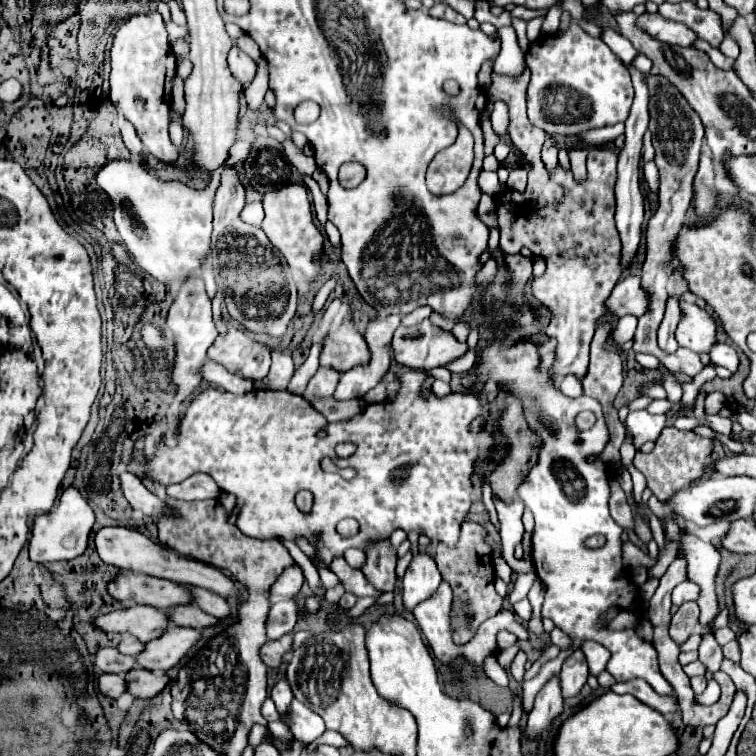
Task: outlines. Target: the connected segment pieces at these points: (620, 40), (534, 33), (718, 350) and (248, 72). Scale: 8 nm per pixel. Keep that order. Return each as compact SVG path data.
M604 28L604 34L602 34L602 40L610 46L610 50L620 58L624 60L624 64L630 66L632 58L638 56L638 50L634 50L634 46L618 32L614 32L612 28Z
M544 16L536 17L527 22L527 38L529 44L537 40L541 35L541 27L544 21Z
M720 342L712 346L712 350L710 350L710 360L712 360L714 364L718 364L718 366L728 368L730 372L736 372L738 362L740 362L736 350L734 350L732 346L728 346L728 344L720 344Z
M232 46L232 50L228 52L228 66L232 70L232 74L236 74L236 78L240 80L252 80L254 72L256 72L256 62L246 56L242 50L238 50L236 46Z

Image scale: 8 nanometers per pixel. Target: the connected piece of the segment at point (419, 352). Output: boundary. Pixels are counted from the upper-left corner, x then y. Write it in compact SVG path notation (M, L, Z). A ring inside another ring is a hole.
M424 320L416 326L400 326L392 338L394 360L412 370L432 370L448 360L462 356L468 350L450 332L442 332Z

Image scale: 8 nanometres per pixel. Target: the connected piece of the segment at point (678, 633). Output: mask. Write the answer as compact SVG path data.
M686 602L672 616L670 638L676 644L682 644L696 628L698 628L698 604L696 602Z

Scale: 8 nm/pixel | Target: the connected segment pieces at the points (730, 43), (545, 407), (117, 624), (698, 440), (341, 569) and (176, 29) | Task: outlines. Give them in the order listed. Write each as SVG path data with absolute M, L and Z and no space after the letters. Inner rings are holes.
M725 37L719 46L719 50L728 57L737 58L740 48L733 38Z
M486 326L488 338L486 344L482 346L482 350L478 352L478 362L476 366L470 370L470 376L474 380L490 380L494 378L494 382L498 384L500 390L504 390L506 394L514 396L516 400L522 402L524 408L524 418L528 422L528 428L540 438L540 448L538 448L538 462L536 466L532 466L532 470L528 472L526 480L518 486L516 494L518 498L526 504L526 508L532 510L534 520L536 520L536 528L532 534L532 560L534 560L534 568L538 578L544 582L546 586L546 598L544 598L544 606L542 606L542 616L550 618L562 632L566 632L572 638L580 638L580 640L596 640L602 646L606 646L612 656L606 664L606 670L620 680L620 676L636 676L646 680L658 694L664 696L674 696L674 688L670 686L670 682L660 674L658 670L658 660L656 660L656 650L650 642L644 642L642 638L636 636L634 630L622 630L622 632L612 632L612 630L604 630L604 624L598 622L600 614L608 608L608 606L618 606L620 610L638 610L640 606L640 594L638 594L638 586L632 580L626 578L618 578L618 572L622 570L622 540L620 534L624 532L608 514L608 498L610 498L610 488L608 488L608 466L604 466L604 462L594 460L588 462L590 456L598 456L600 450L604 450L606 442L608 442L608 428L602 416L602 408L594 398L588 396L580 396L580 398L568 398L564 396L552 382L550 372L542 372L540 370L540 346L532 340L516 340L510 346L504 346L506 334L504 328L498 326ZM582 410L592 410L596 414L596 424L586 430L580 432L580 440L582 444L576 446L576 430L574 430L574 418L578 412ZM594 534L604 534L606 536L606 546L598 548L598 550L588 550L584 546L584 540L588 536Z
M130 606L96 616L92 620L92 626L102 632L128 632L140 642L148 642L160 636L170 626L170 622L164 612L152 606Z
M664 428L662 434L656 440L656 446L652 452L636 452L634 456L634 466L646 476L648 488L656 494L660 502L668 502L668 498L684 488L690 486L690 482L698 480L708 464L708 454L713 441L694 433L693 431L684 431L677 428Z
M334 556L332 562L330 562L330 568L332 572L340 578L340 582L344 582L344 588L346 592L352 592L356 596L370 596L374 600L378 600L384 592L376 590L368 580L366 576L362 574L362 570L358 568L350 568L348 562L344 560L344 556Z
M172 20L165 24L165 27L168 32L170 45L187 35L187 28L175 24Z

